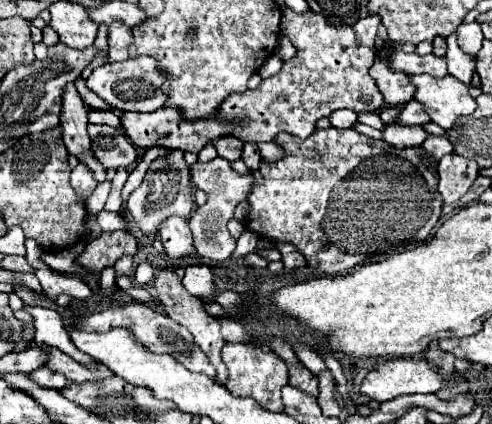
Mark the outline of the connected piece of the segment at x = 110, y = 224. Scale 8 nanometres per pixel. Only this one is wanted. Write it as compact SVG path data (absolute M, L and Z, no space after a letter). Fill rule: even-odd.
M100 211L100 213L96 215L96 221L98 221L98 225L102 227L102 231L128 229L126 219L122 219L118 213L112 213L112 211Z

